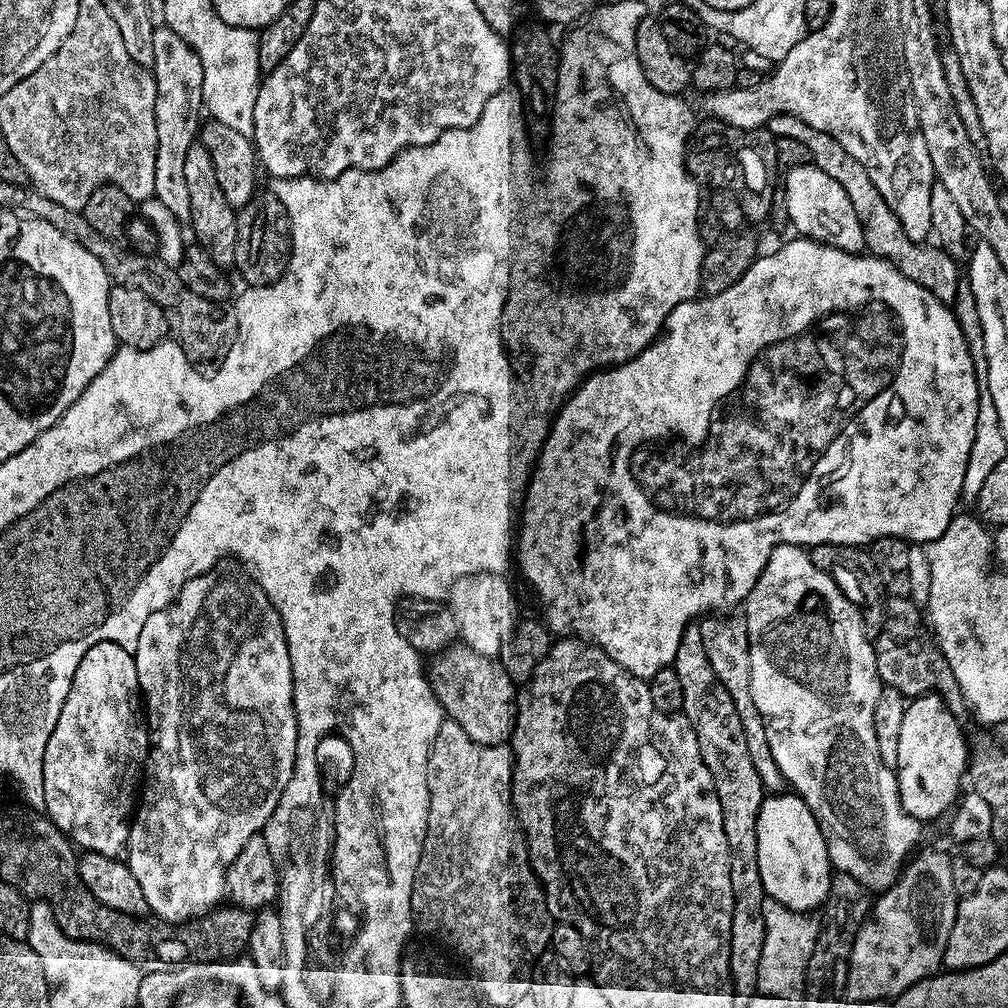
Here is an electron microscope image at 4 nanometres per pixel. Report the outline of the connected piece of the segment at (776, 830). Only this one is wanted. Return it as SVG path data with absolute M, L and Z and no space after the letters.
M788 790L765 795L758 810L758 874L762 874L765 897L776 900L795 912L811 913L811 908L819 909L828 897L833 871L824 831L820 829L815 814L808 809L803 798Z

